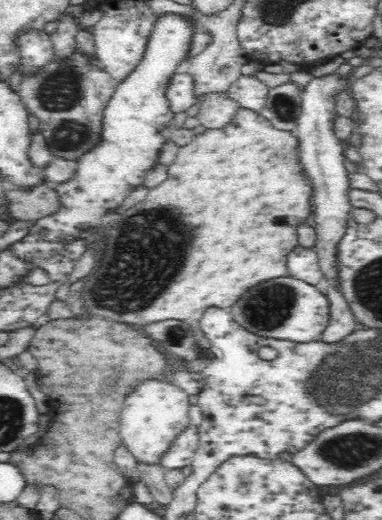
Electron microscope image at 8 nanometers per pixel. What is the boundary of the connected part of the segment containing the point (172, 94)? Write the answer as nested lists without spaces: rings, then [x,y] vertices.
[[[184,70],[173,73],[168,78],[164,95],[171,112],[179,114],[179,112],[187,111],[197,100],[191,75]]]

